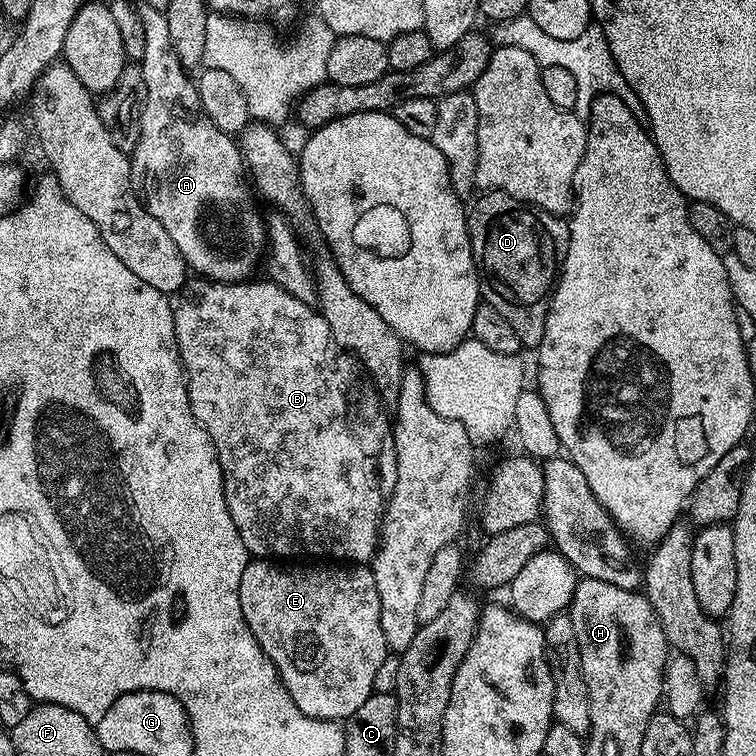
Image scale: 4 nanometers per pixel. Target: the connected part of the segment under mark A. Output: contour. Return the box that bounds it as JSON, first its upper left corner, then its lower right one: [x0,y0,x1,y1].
[130,3,266,284]

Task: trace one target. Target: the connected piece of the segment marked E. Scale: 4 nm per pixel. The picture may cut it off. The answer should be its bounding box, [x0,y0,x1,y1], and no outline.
[240,558,390,722]

